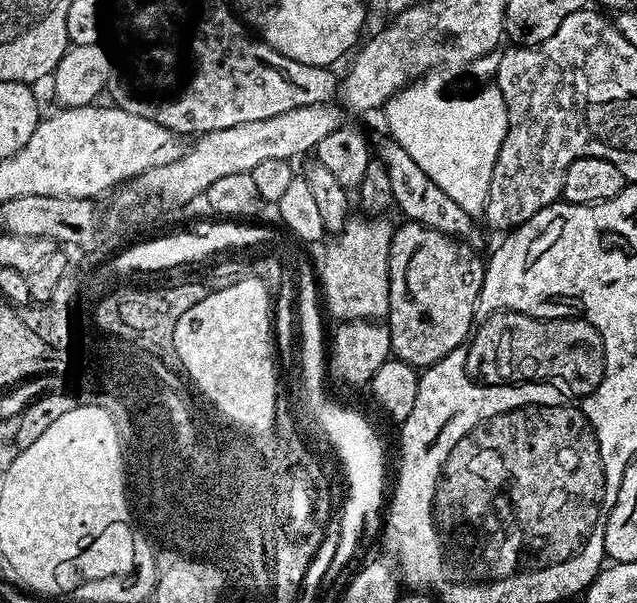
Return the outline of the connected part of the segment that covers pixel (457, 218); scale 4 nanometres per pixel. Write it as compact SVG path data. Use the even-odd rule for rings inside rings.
M391 137L384 138L378 143L376 140L375 157L383 165L387 165L396 210L401 210L406 220L422 223L443 232L444 235L452 235L466 241L472 240L475 227L473 218L463 213L461 206L456 201L451 201L451 197L447 197L447 193L443 193L443 189L439 189L439 185L435 185L435 181L431 181L431 177L427 177L427 173L423 173L419 165L415 165L414 159L408 155L407 149L403 149L403 145L399 145Z

